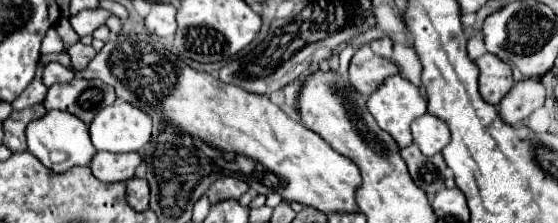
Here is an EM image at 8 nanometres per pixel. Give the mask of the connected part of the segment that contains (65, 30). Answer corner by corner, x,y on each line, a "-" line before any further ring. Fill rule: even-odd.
60,17
58,23
55,26
57,33
62,38
65,48
67,51
73,44
79,40
79,36
75,33
70,25
69,18

